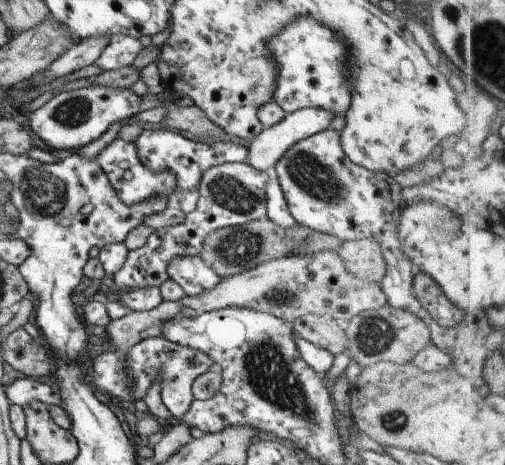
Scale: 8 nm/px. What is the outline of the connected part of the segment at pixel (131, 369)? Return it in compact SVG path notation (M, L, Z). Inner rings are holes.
M150 336L141 340L127 350L125 360L127 372L131 377L131 393L134 402L142 401L152 383L156 379L160 379L162 383L161 399L171 412L174 423L182 422L184 414L195 400L194 395L192 395L192 382L198 376L202 376L204 372L216 369L214 359L210 358L205 352L190 346L180 346L176 342L163 338L163 336ZM192 358L197 358L200 362L199 366L190 366Z

